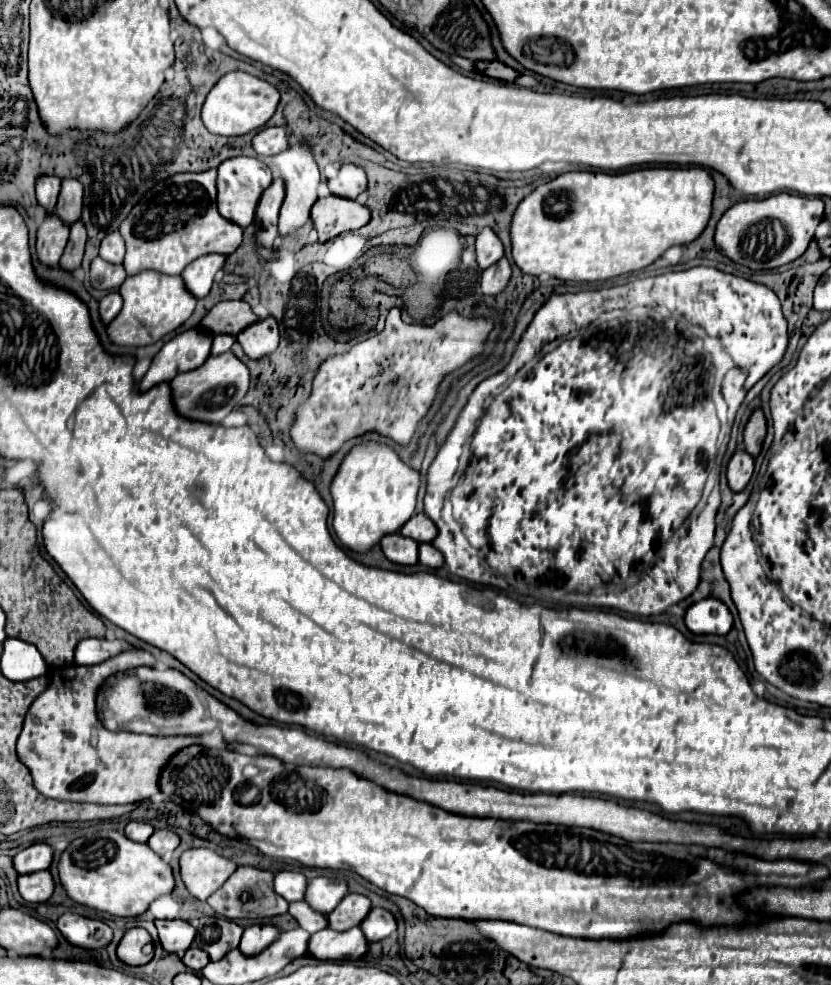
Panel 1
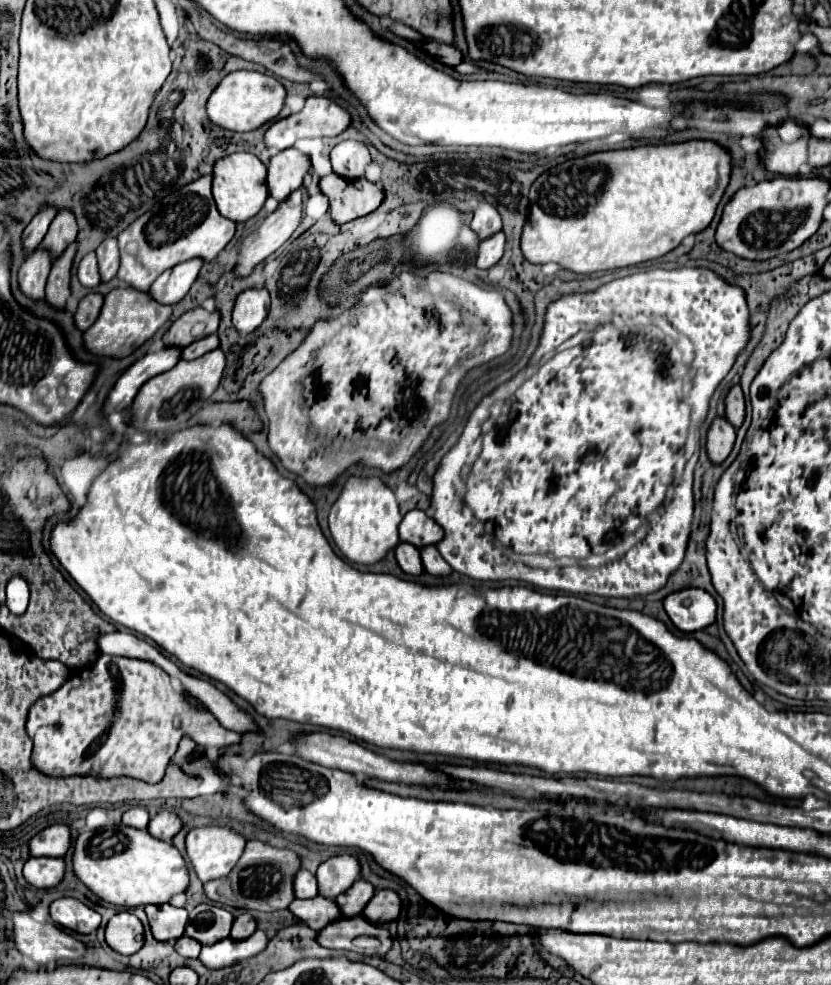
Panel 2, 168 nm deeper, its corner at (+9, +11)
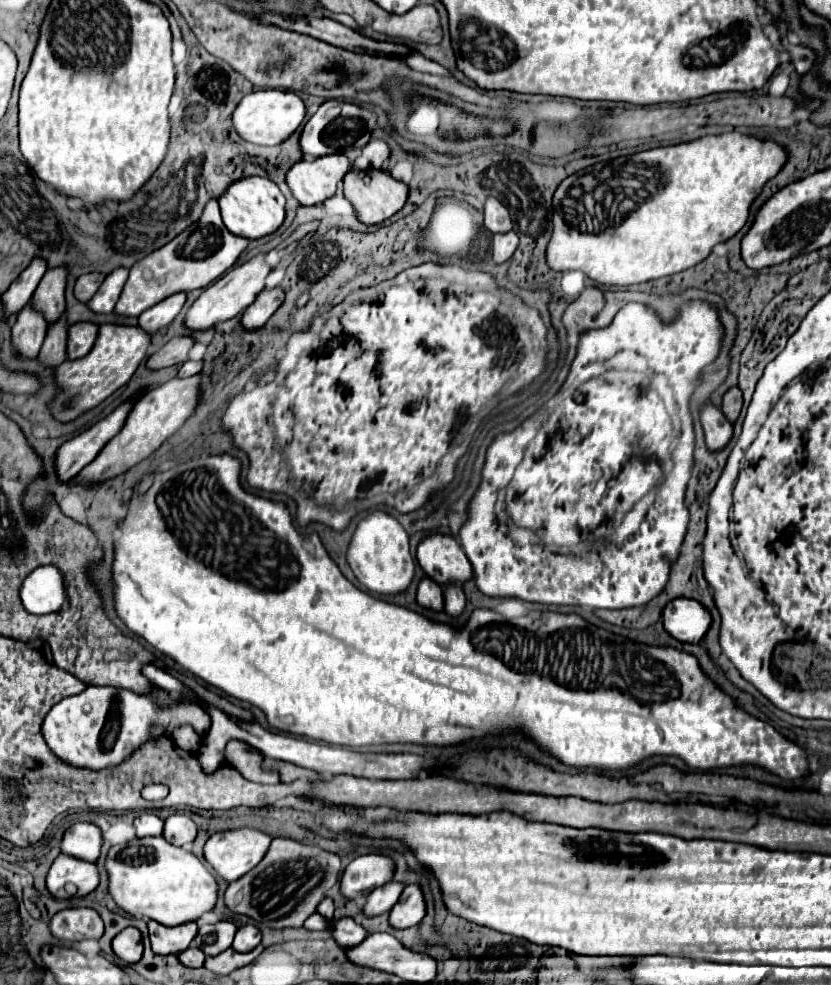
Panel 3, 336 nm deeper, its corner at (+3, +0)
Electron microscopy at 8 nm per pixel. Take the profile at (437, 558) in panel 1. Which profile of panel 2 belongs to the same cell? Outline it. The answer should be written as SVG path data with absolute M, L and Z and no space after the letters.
M434 545L420 549L420 555L422 555L424 569L430 575L434 575L434 577L448 577L452 573L452 567L440 557L440 551Z

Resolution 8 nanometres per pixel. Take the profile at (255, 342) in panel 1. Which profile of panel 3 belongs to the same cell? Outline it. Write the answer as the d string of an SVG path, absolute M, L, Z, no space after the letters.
M280 288L260 292L258 298L244 310L244 314L240 318L240 324L246 330L258 330L258 328L262 328L268 322L268 318L282 304L282 296L284 296L284 292Z

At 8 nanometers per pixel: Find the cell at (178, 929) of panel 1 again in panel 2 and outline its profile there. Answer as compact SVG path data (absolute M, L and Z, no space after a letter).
M146 905L148 923L152 935L158 941L170 941L184 935L184 927L188 923L188 911L174 905Z

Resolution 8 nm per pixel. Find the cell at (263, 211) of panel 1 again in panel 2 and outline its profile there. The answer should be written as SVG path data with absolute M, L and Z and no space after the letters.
M294 147L274 155L268 165L270 197L274 197L278 201L286 199L292 191L302 187L308 171L310 171L310 157L300 153Z

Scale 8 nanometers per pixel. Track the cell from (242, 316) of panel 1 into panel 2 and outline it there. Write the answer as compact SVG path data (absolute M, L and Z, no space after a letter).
M196 307L192 311L186 311L182 317L178 317L172 327L164 333L162 341L166 347L186 347L194 343L196 339L208 337L216 333L220 323L218 311L206 311L202 307Z

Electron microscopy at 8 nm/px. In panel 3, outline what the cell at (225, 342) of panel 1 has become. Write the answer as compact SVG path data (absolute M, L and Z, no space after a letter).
M188 360L188 362L184 362L182 368L178 370L178 376L180 376L180 378L194 376L194 374L198 374L198 372L202 370L202 366L204 366L204 360Z

